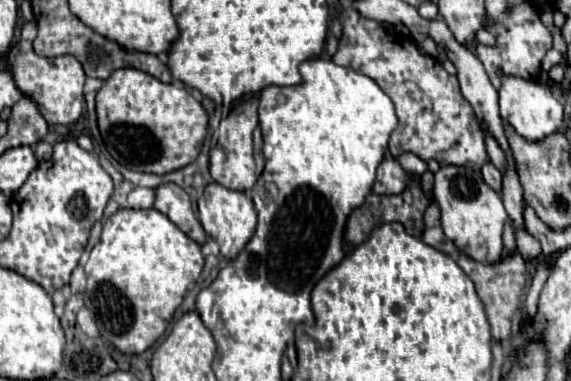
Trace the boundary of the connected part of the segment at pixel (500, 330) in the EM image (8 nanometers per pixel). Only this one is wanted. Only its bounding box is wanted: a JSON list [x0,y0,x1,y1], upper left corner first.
[459,253,525,343]

